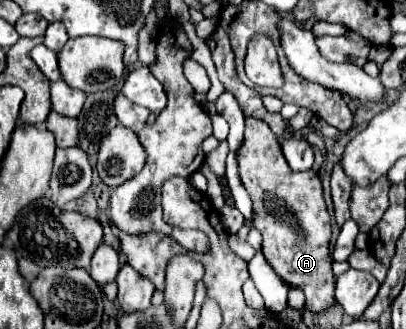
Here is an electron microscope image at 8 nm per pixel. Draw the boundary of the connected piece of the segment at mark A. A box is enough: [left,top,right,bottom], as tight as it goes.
[237,118,335,312]

